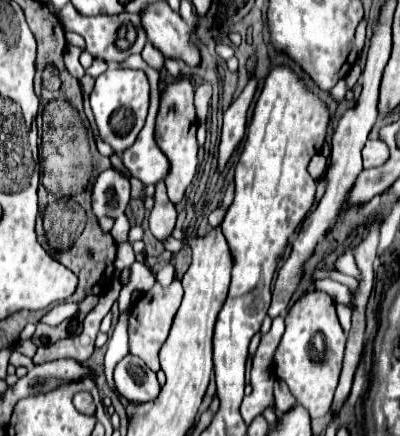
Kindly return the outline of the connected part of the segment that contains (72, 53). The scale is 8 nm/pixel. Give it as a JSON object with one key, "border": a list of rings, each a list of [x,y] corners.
{"border":[[[69,46],[65,50],[65,66],[71,72],[71,76],[75,76],[77,80],[81,80],[85,76],[85,68],[79,64],[79,54],[81,54],[81,50],[75,46]]]}

